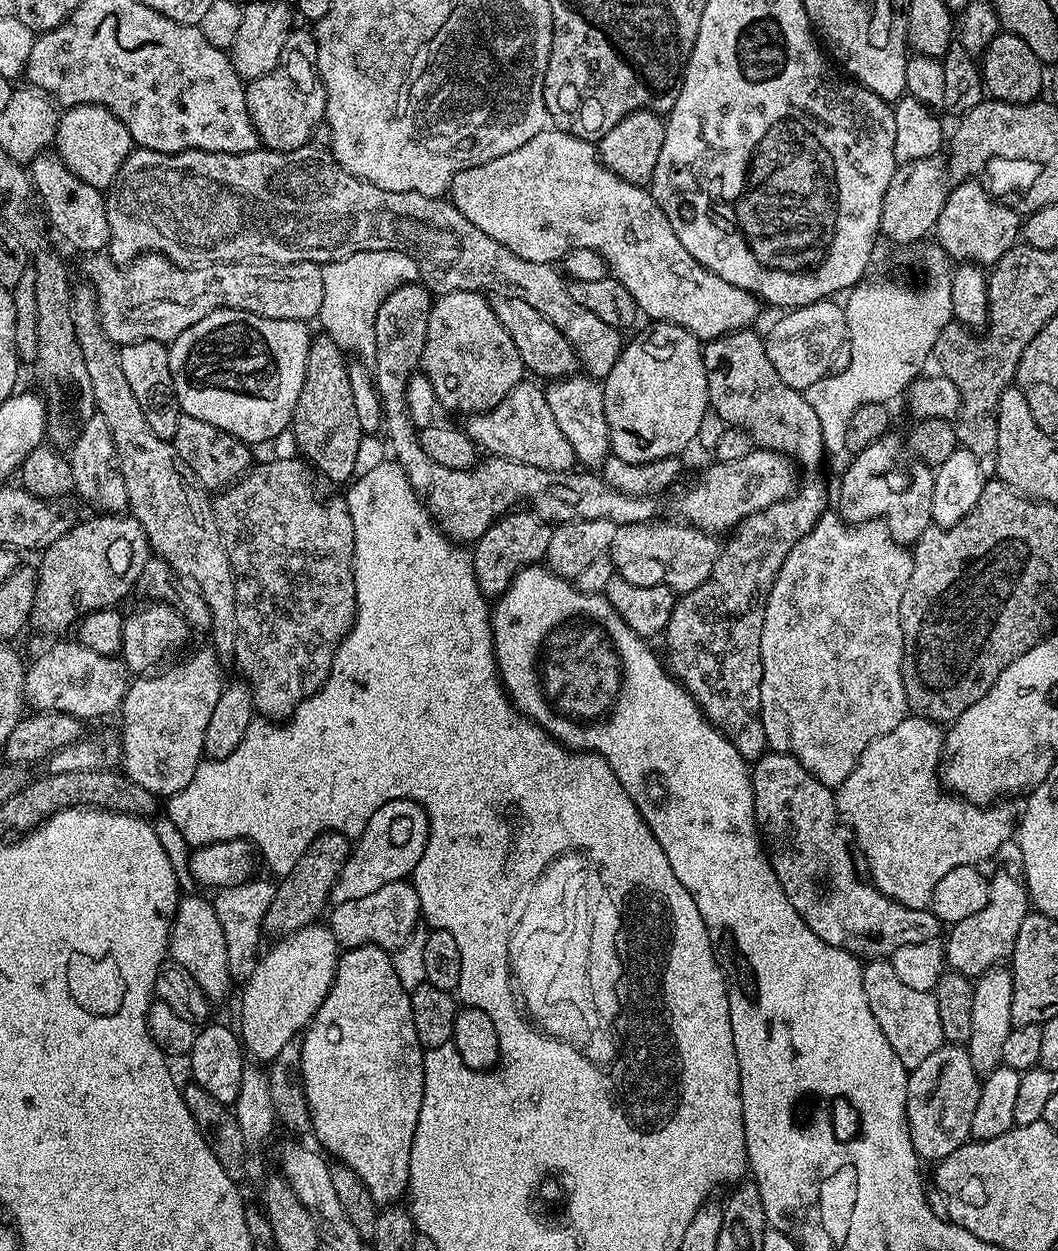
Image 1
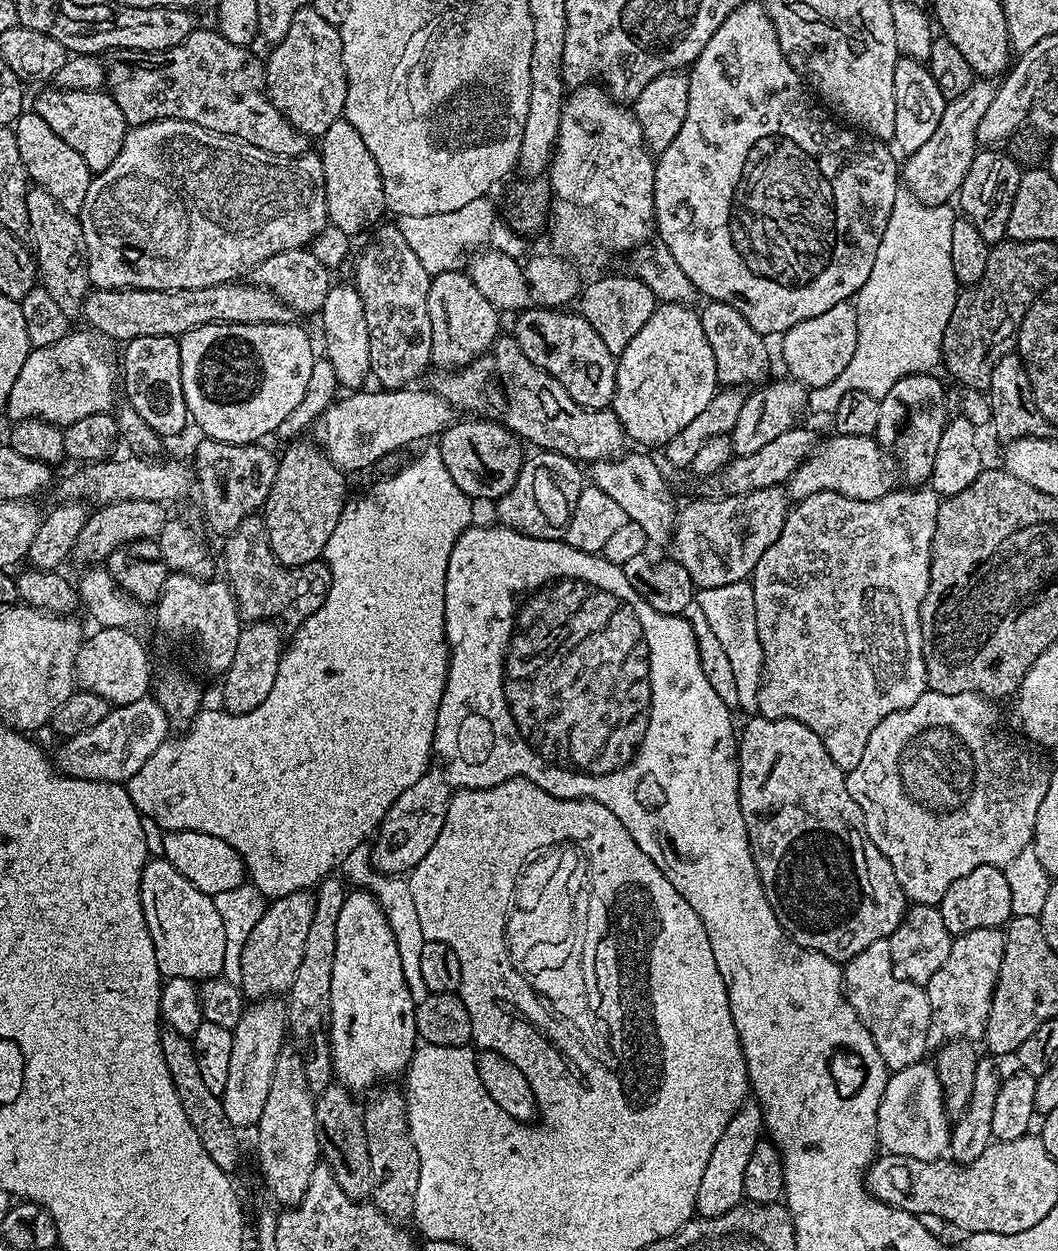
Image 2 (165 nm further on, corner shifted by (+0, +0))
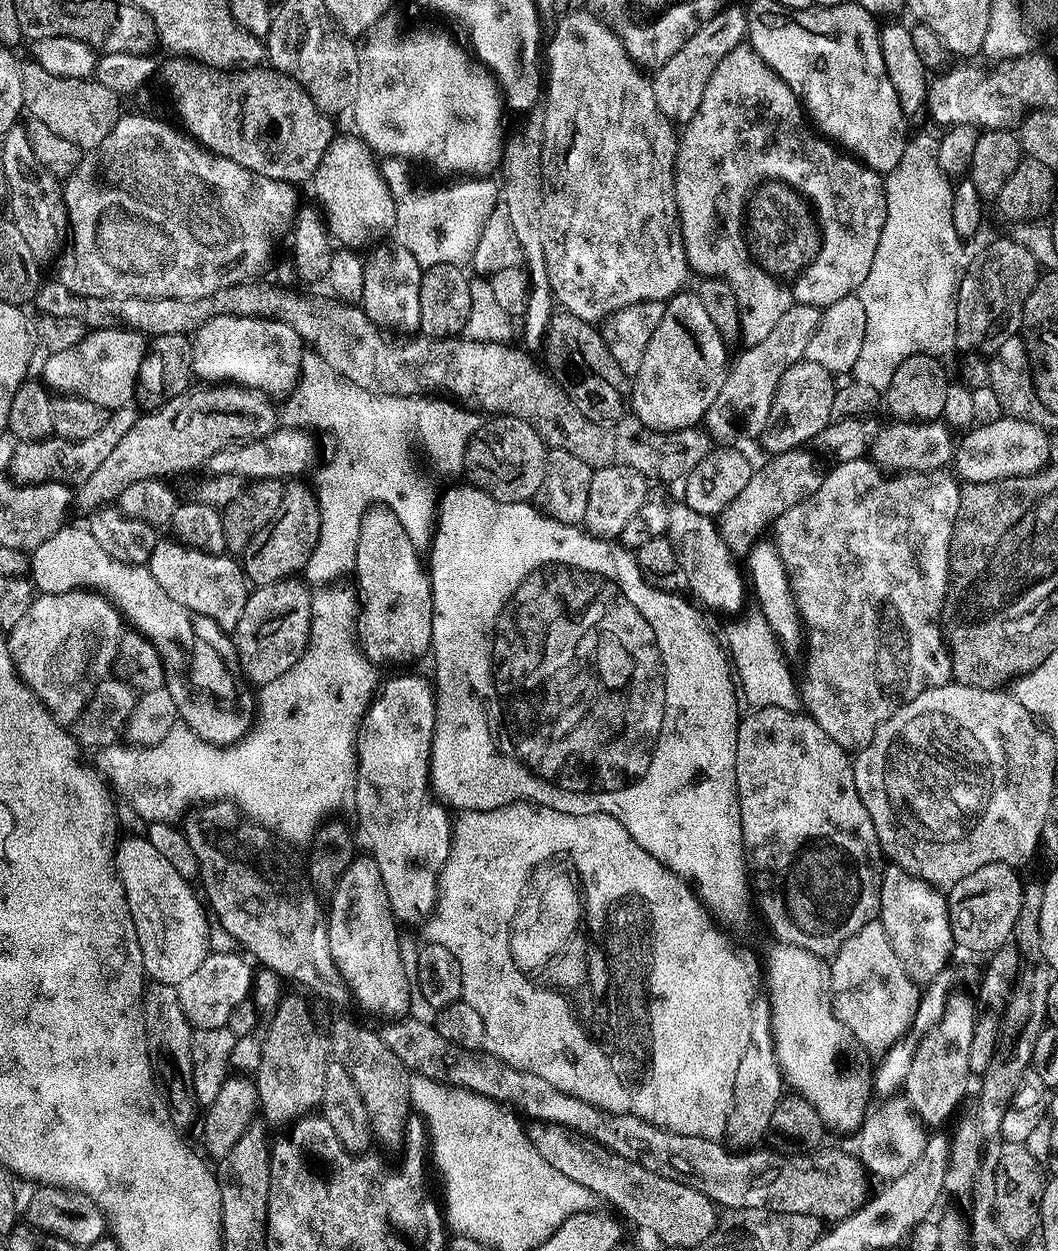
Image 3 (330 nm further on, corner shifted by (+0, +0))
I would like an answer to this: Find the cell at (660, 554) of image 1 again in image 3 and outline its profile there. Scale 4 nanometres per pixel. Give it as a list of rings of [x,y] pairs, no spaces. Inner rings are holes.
[[[807,447],[791,448],[785,452],[775,453],[768,468],[753,471],[749,485],[736,500],[729,504],[718,516],[718,527],[726,546],[733,554],[747,553],[757,539],[760,527],[767,522],[775,522],[782,513],[790,510],[798,502],[810,498],[818,486],[822,486],[826,472],[816,465],[816,456]]]

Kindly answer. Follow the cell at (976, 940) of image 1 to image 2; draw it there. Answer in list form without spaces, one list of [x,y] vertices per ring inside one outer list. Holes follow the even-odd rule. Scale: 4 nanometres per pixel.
[[[998,928],[970,930],[953,939],[946,962],[942,962],[926,986],[930,998],[929,1049],[936,1050],[949,1040],[976,1042],[983,1037],[994,986],[998,982],[998,970],[1002,970],[1003,953],[1004,933]]]

